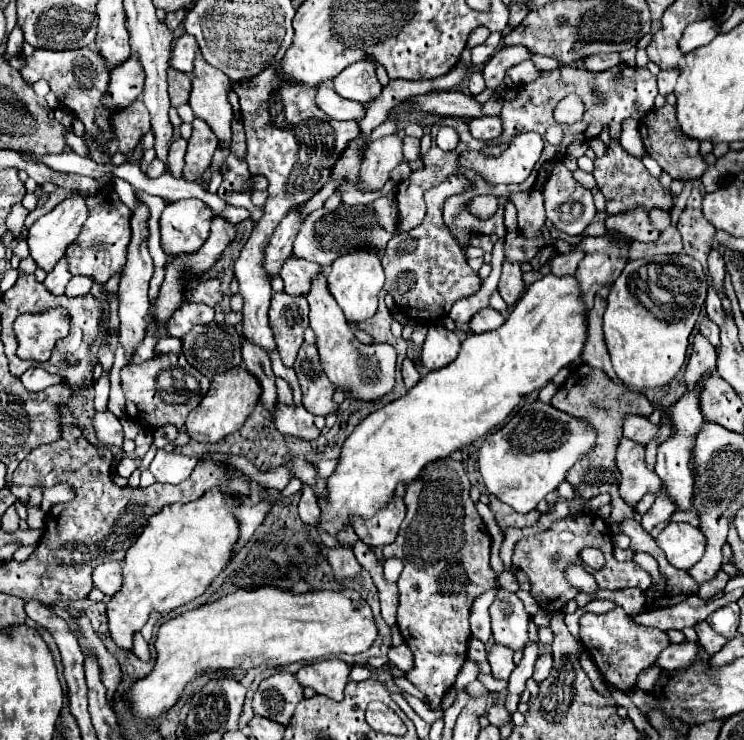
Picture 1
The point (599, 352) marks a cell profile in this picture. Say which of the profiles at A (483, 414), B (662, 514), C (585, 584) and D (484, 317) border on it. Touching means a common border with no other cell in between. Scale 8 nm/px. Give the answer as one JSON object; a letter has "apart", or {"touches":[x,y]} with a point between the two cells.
{"A":{"touches":[586,334]},"B":"apart","C":"apart","D":"apart"}

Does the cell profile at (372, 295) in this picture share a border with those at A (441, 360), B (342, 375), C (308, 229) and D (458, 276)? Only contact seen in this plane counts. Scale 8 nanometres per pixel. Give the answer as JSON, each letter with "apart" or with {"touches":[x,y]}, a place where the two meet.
{"A":"apart","B":{"touches":[336,300]},"C":{"touches":[350,252]},"D":{"touches":[383,272]}}

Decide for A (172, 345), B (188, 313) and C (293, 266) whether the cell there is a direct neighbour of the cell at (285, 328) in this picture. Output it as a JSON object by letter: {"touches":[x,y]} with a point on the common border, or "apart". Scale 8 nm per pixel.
{"A":"apart","B":"apart","C":{"touches":[293,294]}}

